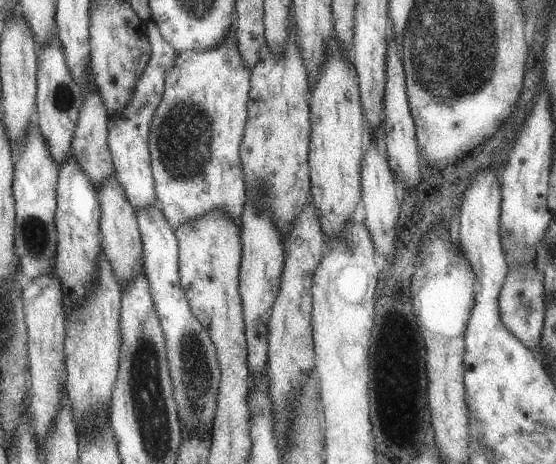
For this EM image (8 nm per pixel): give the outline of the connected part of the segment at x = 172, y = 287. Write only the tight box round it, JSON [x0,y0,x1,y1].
[137,203,220,440]

